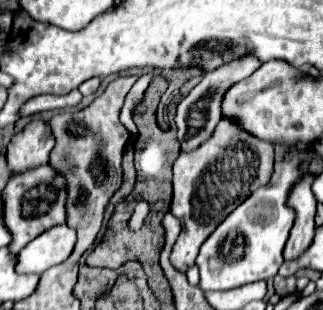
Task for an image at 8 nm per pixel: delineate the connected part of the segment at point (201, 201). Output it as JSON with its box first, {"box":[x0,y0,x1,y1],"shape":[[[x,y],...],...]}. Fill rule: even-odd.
{"box":[170,116,274,272],"shape":[[[222,116],[214,134],[200,144],[194,152],[180,152],[174,162],[174,198],[172,214],[182,222],[182,232],[172,248],[170,262],[176,270],[186,272],[194,264],[202,242],[214,232],[214,228],[240,206],[254,190],[270,180],[274,160],[274,146],[268,140],[258,140],[250,132],[242,132],[234,120]],[[242,154],[242,180],[240,180],[240,160]]]}

